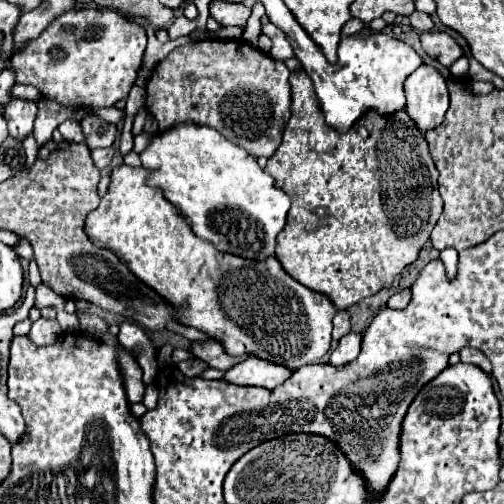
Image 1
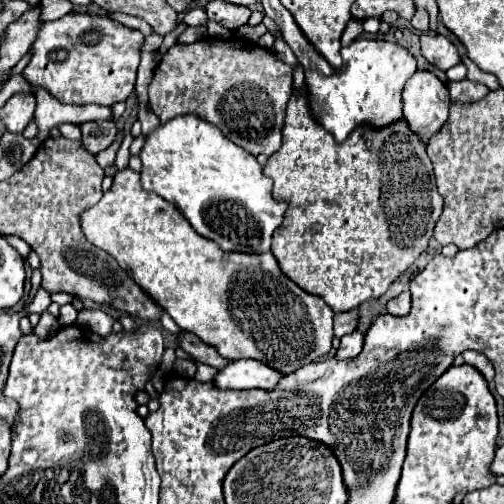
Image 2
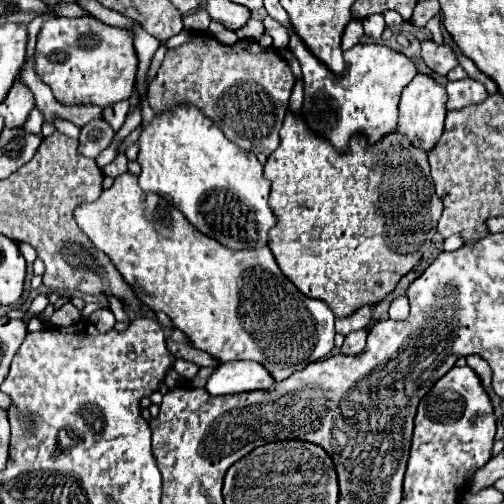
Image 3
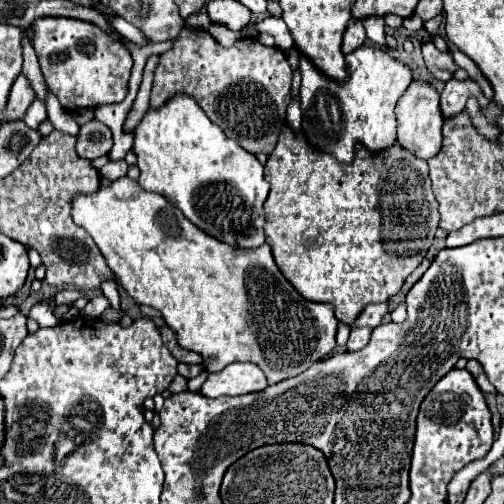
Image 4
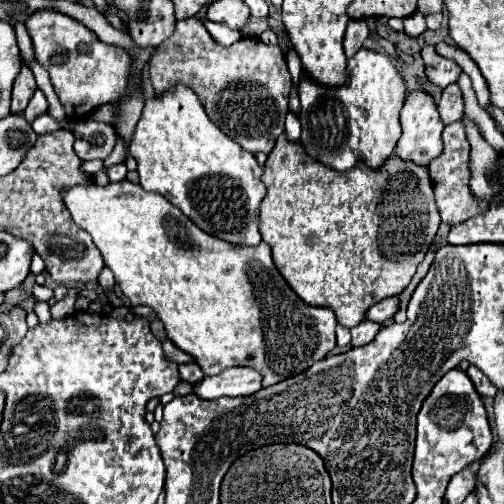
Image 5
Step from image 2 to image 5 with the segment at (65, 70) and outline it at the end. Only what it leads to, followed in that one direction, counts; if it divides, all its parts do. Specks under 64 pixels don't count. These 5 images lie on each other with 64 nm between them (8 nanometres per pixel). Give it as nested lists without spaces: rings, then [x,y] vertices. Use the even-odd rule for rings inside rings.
[[[40,10],[26,20],[28,34],[34,44],[36,60],[50,76],[50,82],[72,122],[88,116],[102,104],[118,104],[130,76],[130,56],[126,50],[104,44],[84,24],[56,10]]]

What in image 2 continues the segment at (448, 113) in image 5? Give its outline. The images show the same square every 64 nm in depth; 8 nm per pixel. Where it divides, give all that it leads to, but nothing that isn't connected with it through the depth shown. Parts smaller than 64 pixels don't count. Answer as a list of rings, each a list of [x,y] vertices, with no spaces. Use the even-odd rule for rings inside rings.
[[[472,80],[450,82],[448,90],[450,90],[450,96],[454,102],[476,102],[476,100],[482,100],[490,92],[488,86],[476,84]]]

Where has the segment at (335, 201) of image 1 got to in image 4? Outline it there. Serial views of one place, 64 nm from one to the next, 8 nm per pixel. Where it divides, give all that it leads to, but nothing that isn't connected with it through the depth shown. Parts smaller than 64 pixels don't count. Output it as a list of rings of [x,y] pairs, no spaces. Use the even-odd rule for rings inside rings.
[[[286,124],[264,168],[264,178],[270,182],[270,194],[264,204],[268,216],[264,232],[278,268],[306,300],[330,302],[336,318],[346,324],[354,322],[366,304],[386,302],[396,294],[406,276],[424,260],[434,240],[440,214],[428,176],[428,164],[398,142],[378,152],[356,144],[354,160],[342,164],[332,154],[318,152],[306,140],[304,132],[294,132]]]

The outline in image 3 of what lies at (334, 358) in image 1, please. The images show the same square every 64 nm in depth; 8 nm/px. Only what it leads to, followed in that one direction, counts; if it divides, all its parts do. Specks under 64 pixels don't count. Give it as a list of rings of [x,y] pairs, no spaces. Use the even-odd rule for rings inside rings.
[[[356,330],[356,332],[350,332],[346,338],[344,338],[344,344],[340,348],[340,354],[346,354],[346,356],[356,356],[364,350],[364,344],[366,344],[366,330]]]

